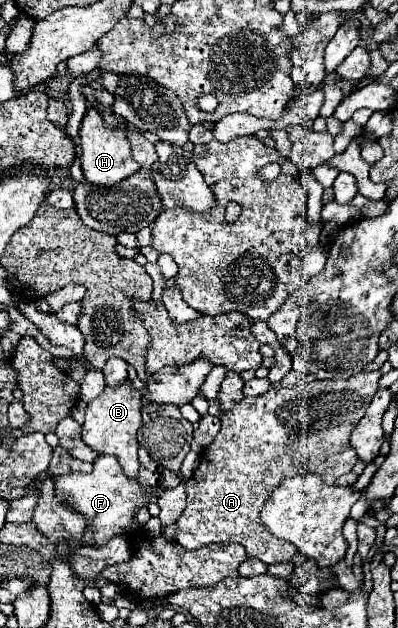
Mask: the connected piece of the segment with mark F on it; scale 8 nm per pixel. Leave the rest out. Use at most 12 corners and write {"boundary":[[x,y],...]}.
{"boundary":[[117,458],[55,476],[55,496],[105,546],[145,504]]}

